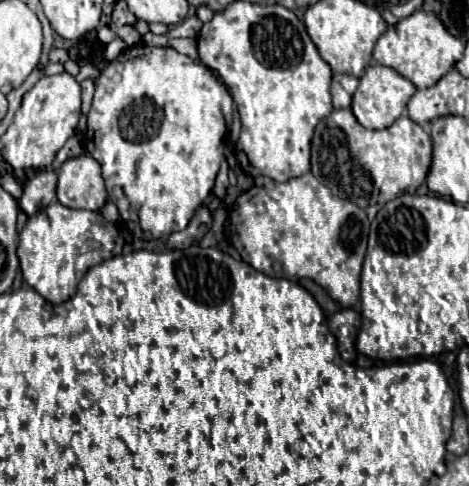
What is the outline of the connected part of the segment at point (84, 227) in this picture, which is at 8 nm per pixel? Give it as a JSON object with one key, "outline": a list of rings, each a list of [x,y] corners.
{"outline":[[[52,202],[46,206],[46,210],[40,210],[38,214],[30,216],[26,226],[20,232],[20,244],[18,244],[18,260],[24,280],[38,292],[42,294],[48,302],[52,304],[62,304],[70,300],[76,294],[76,286],[80,278],[86,274],[88,268],[94,264],[104,262],[106,258],[112,258],[122,253],[123,242],[118,242],[120,232],[114,224],[106,222],[100,212],[92,210],[72,210],[62,206],[60,202]]]}

